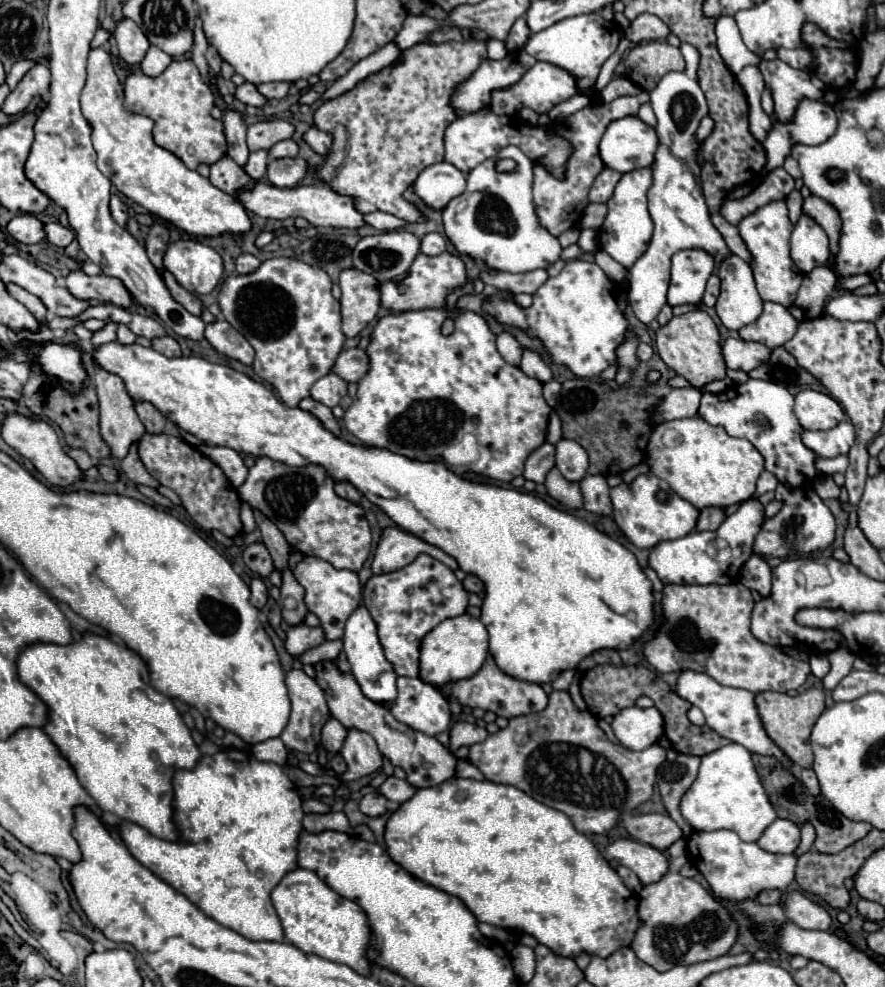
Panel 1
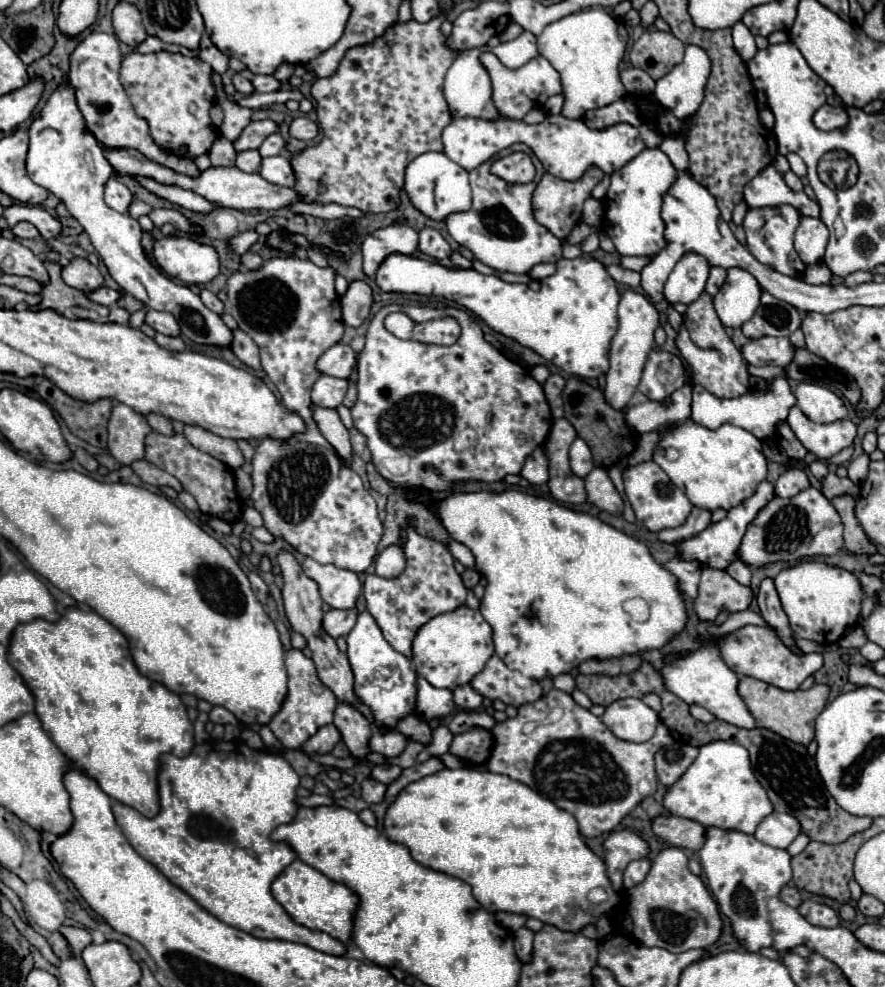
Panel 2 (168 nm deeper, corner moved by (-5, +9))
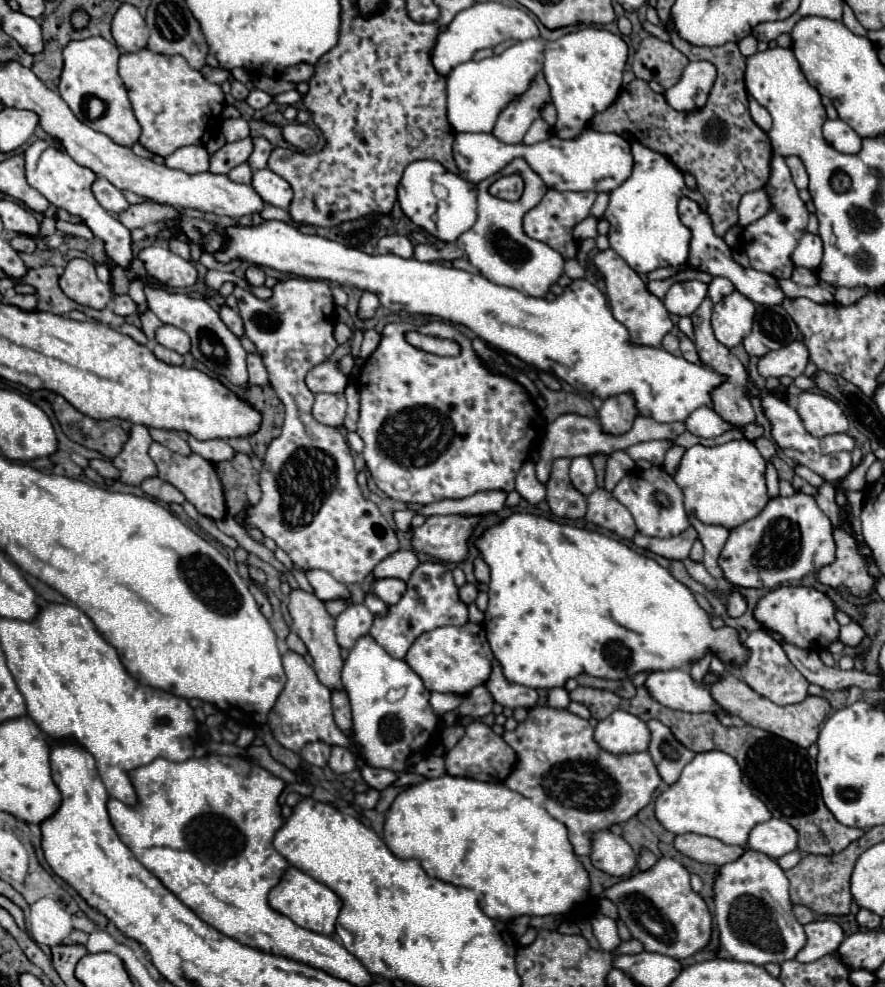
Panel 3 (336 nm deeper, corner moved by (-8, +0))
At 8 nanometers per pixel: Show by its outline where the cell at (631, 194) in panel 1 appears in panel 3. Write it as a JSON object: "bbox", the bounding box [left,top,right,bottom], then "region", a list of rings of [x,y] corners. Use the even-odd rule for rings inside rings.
{"bbox":[604,141,706,275],"region":[[[638,141],[632,143],[634,169],[632,175],[610,193],[610,203],[604,217],[610,221],[610,247],[640,275],[646,275],[658,267],[678,267],[688,259],[690,249],[690,229],[678,219],[678,201],[690,195],[692,201],[706,211],[706,201],[698,191],[684,185],[682,173],[656,151],[642,147]]]}

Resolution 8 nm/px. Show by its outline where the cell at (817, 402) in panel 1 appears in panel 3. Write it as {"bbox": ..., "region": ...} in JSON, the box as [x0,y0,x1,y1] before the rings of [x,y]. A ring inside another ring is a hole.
{"bbox":[796,391,848,437],"region":[[[802,391],[796,403],[796,411],[804,421],[804,427],[814,437],[826,437],[848,431],[848,419],[840,405],[820,393]]]}

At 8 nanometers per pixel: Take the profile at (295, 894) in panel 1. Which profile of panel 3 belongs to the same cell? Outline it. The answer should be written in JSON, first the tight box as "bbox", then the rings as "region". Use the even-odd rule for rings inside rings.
{"bbox":[268,867,342,935],"region":[[[288,867],[286,873],[282,875],[280,883],[276,887],[272,887],[272,891],[268,895],[268,903],[274,911],[290,917],[296,925],[322,933],[322,935],[334,935],[334,923],[336,923],[338,911],[342,907],[342,903],[334,891],[330,891],[326,885],[314,881],[310,875],[298,871],[296,867]]]}

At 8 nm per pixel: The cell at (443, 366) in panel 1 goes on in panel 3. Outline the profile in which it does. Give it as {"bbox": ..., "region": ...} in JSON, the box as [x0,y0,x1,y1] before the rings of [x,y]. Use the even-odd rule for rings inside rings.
{"bbox":[356,321,546,505],"region":[[[432,321],[420,327],[410,323],[386,325],[378,349],[366,359],[360,371],[358,393],[360,419],[356,433],[366,447],[366,453],[362,451],[366,467],[378,489],[404,503],[428,505],[442,499],[462,499],[478,491],[514,491],[516,473],[540,445],[546,429],[526,389],[506,375],[492,373],[472,349],[470,339],[444,321]],[[410,331],[452,339],[460,345],[460,355],[438,357],[416,349],[406,341],[406,333]]]}

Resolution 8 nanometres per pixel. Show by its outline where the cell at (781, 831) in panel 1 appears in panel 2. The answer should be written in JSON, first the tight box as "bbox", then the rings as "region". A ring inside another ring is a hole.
{"bbox":[755,814,801,848],"region":[[[769,814],[755,830],[755,838],[773,848],[787,848],[801,832],[799,820],[791,814]]]}

